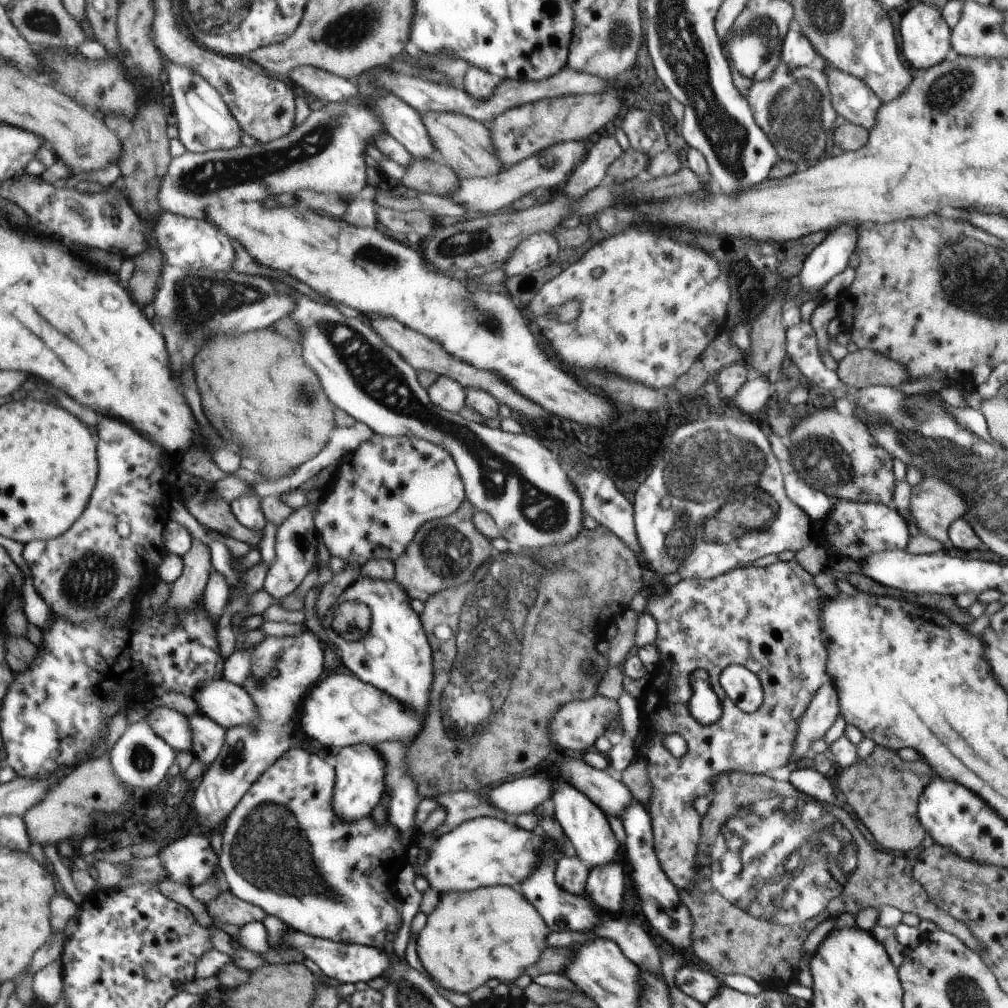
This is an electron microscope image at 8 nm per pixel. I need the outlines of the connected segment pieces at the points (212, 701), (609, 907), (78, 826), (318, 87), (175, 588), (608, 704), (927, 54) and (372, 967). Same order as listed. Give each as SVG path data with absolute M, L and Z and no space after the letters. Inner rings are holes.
M211 679L204 682L194 694L201 712L226 729L255 724L257 706L252 696L241 685L227 680Z
M616 860L605 866L590 868L588 885L585 886L586 897L590 901L593 898L593 906L599 906L603 910L602 917L610 918L619 914L623 900L623 878L623 868ZM605 910L611 914L605 914Z
M119 708L119 712L109 718L107 722L107 736L105 742L105 752L100 758L89 759L73 768L71 772L65 774L49 790L49 794L33 808L29 808L24 819L27 827L29 840L43 846L44 844L54 844L69 840L74 850L80 846L80 843L86 836L93 834L93 818L97 812L117 812L129 802L129 787L118 779L113 770L110 750L114 747L118 739L127 729L126 709ZM59 810L59 816L57 816Z
M297 66L288 78L323 104L345 102L357 96L357 84L313 66Z
M201 539L193 540L191 550L182 557L183 570L180 577L171 585L169 610L189 610L202 602L205 588L211 576L211 552Z
M594 695L587 700L573 701L560 706L550 722L548 737L554 749L559 748L560 751L567 748L570 751L575 750L580 755L592 748L595 740L607 731L609 722L617 718L620 718L617 702L611 698Z
M915 4L899 24L901 54L915 70L933 68L949 50L949 28L935 6Z
M290 930L286 942L279 948L279 952L287 949L300 950L306 958L313 961L329 981L357 984L369 982L379 978L390 969L390 958L379 949L365 945L338 943L329 939L312 937L301 931Z

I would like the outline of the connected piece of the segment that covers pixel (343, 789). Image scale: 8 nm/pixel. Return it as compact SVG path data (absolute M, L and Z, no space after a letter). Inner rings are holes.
M356 744L336 751L336 790L333 806L344 820L355 822L358 818L369 816L371 808L381 800L383 776L386 776L386 762L373 747Z

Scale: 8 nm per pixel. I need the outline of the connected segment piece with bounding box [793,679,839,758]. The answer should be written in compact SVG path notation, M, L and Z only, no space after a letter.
M829 679L813 694L808 710L800 718L796 734L796 745L793 746L793 758L810 755L810 744L813 740L823 739L823 734L833 724L839 712L837 694L833 682Z

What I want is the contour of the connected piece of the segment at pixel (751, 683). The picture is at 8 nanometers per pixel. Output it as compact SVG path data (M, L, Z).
M731 665L721 670L718 682L728 700L743 713L753 713L763 704L760 680L741 665Z

